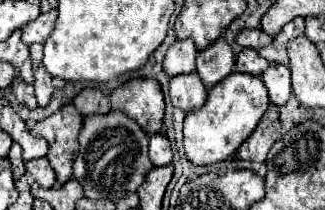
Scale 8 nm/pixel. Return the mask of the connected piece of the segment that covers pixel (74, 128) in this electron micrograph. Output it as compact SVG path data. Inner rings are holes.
M64 105L60 111L52 113L48 119L34 123L30 129L48 141L48 161L56 171L56 179L64 185L72 177L72 163L78 151L78 131L82 127L82 115L76 107Z

